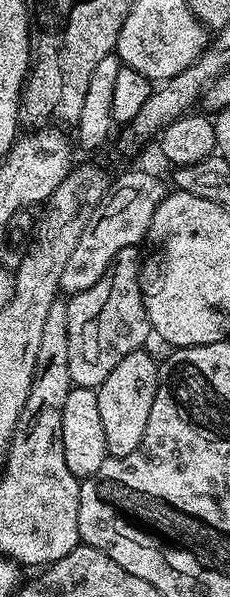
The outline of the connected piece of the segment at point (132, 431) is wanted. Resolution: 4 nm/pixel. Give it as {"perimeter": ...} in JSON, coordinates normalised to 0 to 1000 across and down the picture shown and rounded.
{"perimeter":[[[635,585],[557,591],[443,643],[422,648],[435,672],[435,700],[452,712],[452,739],[465,764],[517,769],[557,765],[609,745],[626,719],[643,719],[643,698],[661,693],[661,672],[678,672],[691,603],[665,601]]]}

